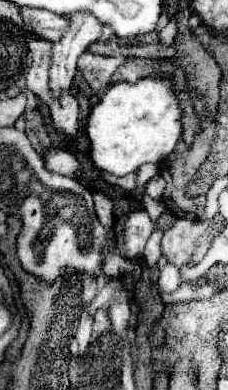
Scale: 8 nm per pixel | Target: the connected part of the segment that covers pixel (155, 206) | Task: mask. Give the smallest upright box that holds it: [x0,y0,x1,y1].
[143,193,166,221]

